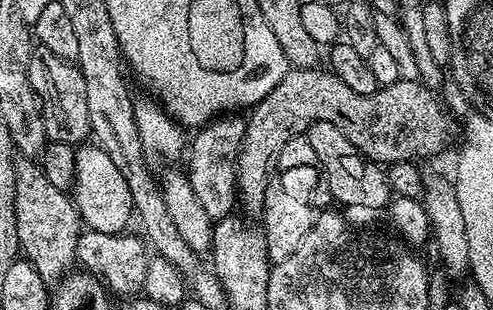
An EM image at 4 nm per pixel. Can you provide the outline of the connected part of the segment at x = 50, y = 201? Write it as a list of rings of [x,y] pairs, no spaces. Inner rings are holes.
[[[18,159],[16,165],[17,242],[24,259],[31,261],[35,270],[39,270],[39,274],[45,279],[45,283],[53,286],[78,263],[76,242],[82,234],[83,223],[74,201],[62,189],[51,186],[51,182],[47,182],[40,167],[32,159]]]

